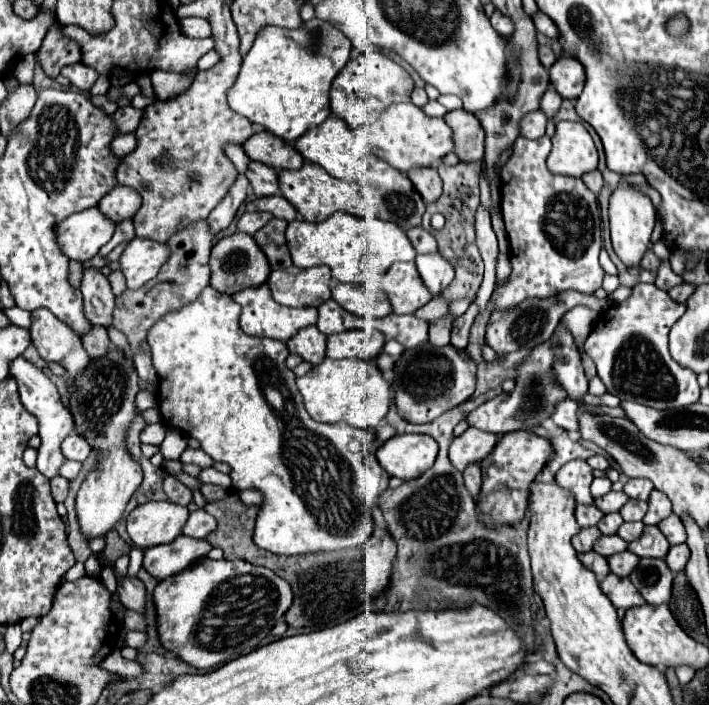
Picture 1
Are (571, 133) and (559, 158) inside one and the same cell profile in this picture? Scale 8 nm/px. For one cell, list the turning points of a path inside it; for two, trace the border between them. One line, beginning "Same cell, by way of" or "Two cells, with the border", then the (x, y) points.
Same cell, by way of (562, 146)

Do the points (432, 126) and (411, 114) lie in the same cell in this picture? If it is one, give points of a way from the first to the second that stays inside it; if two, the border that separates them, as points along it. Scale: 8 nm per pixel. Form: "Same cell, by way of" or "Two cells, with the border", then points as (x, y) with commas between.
Same cell, by way of (421, 123)

